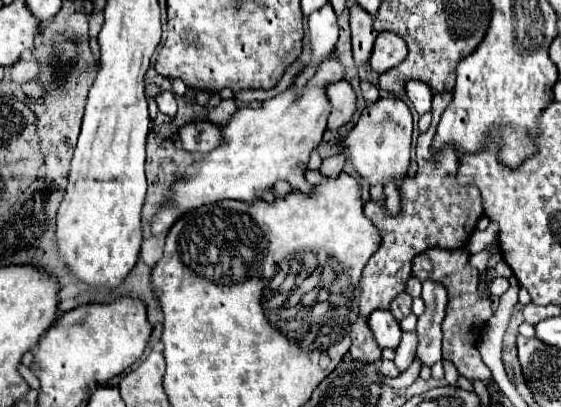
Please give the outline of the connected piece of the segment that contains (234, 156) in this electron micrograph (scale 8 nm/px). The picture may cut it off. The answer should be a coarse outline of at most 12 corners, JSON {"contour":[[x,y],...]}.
{"contour":[[330,56],[306,88],[286,88],[222,126],[194,162],[152,234],[226,198],[254,202],[304,168],[330,114]]}

